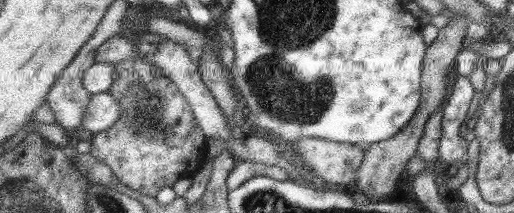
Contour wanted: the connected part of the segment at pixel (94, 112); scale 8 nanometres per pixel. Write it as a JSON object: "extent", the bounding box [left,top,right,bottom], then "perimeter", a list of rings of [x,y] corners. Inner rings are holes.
{"extent":[80,92,121,135],"perimeter":[[[108,92],[91,95],[83,108],[80,130],[87,130],[91,135],[103,132],[119,118],[121,111],[117,101]]]}

